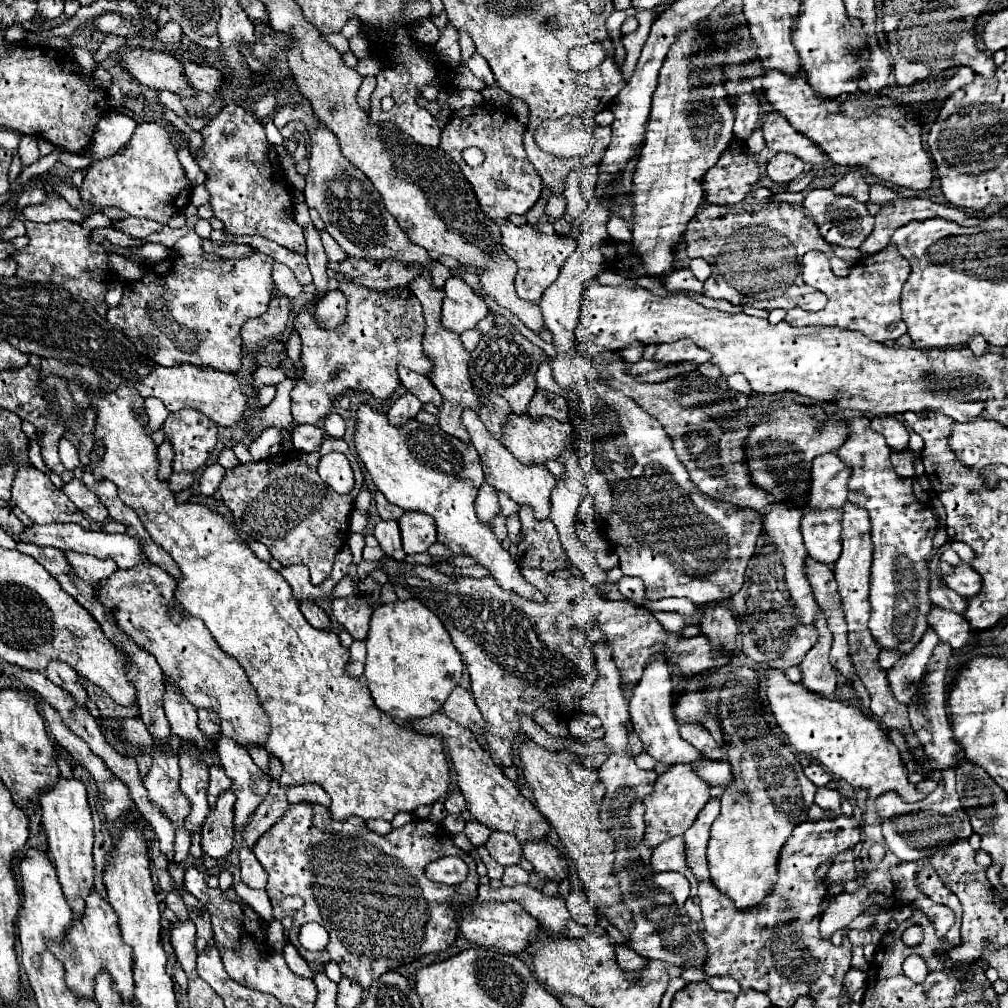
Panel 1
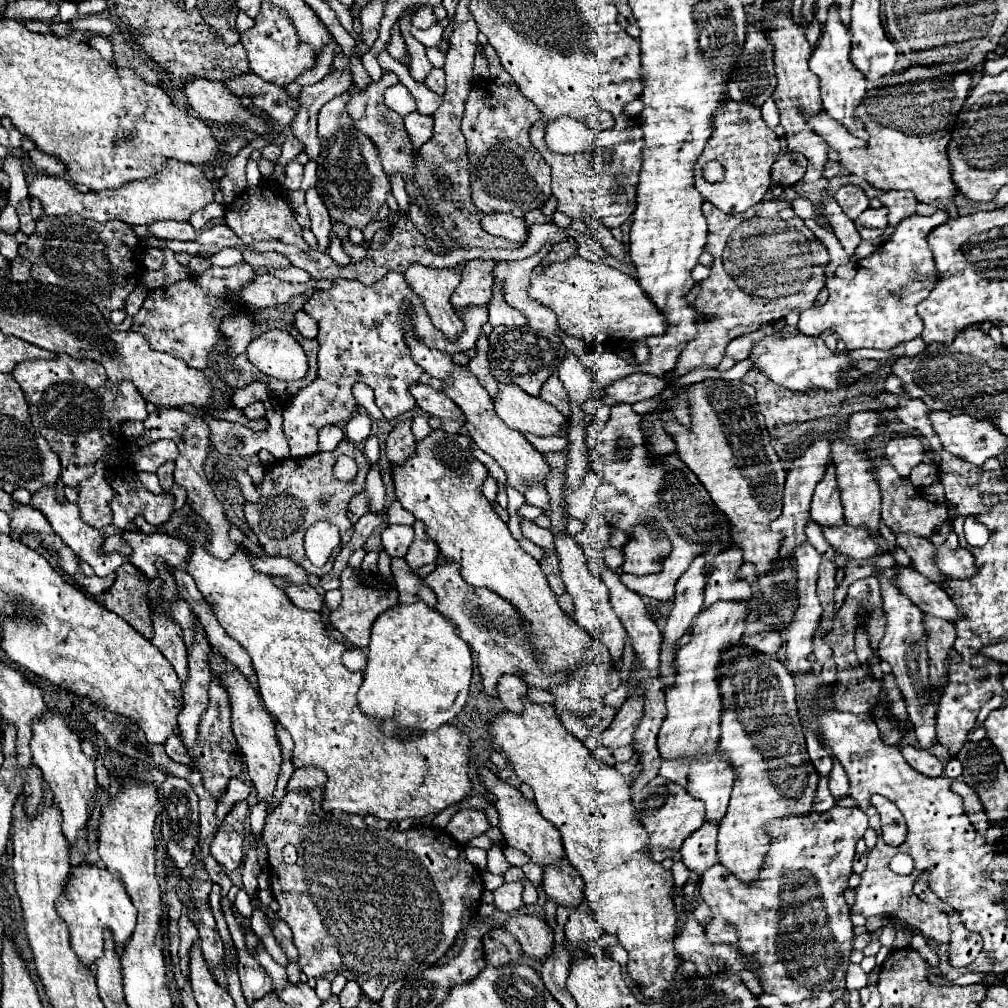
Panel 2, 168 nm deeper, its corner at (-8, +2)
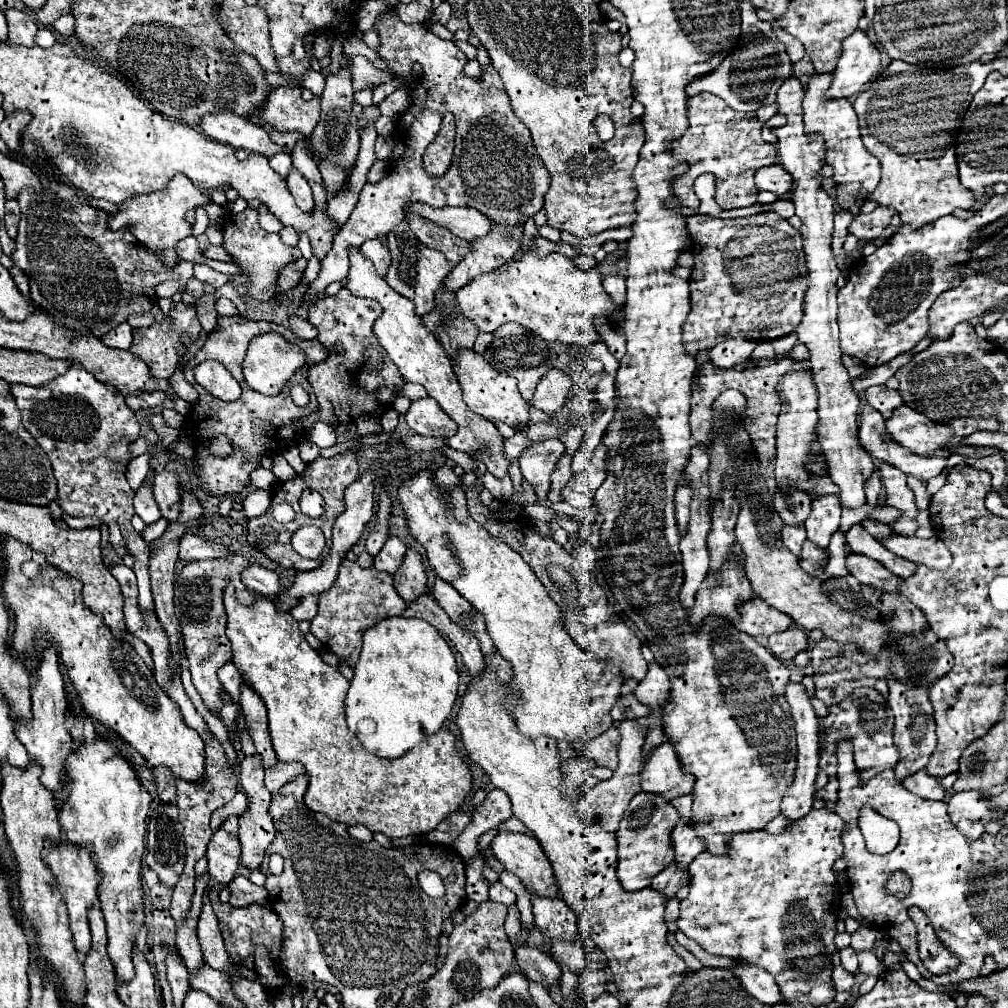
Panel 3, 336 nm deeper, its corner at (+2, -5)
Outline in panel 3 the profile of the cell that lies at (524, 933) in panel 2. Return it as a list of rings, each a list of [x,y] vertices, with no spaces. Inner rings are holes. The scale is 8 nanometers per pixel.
[[[519,945],[515,949],[515,955],[517,955],[517,963],[523,969],[523,973],[527,975],[527,979],[541,983],[547,991],[559,983],[559,979],[561,979],[559,965],[555,965],[555,961],[549,955],[545,955],[543,951],[539,951],[537,947]]]

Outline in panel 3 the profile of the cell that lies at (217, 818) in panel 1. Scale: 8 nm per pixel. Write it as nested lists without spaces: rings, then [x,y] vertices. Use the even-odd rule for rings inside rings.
[[[237,817],[227,819],[223,827],[213,833],[205,855],[209,861],[209,875],[215,877],[219,883],[229,885],[235,877],[241,855],[241,843],[237,837]]]

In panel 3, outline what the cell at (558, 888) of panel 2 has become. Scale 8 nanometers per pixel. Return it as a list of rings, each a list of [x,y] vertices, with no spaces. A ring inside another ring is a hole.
[[[531,897],[533,903],[533,919],[541,935],[547,939],[577,939],[577,917],[567,907],[561,897],[547,899],[547,897]]]

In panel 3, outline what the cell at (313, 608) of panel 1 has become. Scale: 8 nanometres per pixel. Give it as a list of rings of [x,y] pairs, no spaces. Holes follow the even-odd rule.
[[[249,565],[241,573],[241,581],[245,587],[255,589],[259,595],[265,595],[265,597],[275,597],[279,591],[285,589],[285,587],[281,587],[279,575],[275,571],[263,569],[259,565]]]

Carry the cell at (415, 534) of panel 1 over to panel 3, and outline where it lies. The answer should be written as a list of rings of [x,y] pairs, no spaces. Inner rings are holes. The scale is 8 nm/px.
[[[413,549],[407,551],[405,561],[393,575],[393,579],[395,579],[395,591],[403,597],[407,605],[427,593],[427,575],[417,551]]]

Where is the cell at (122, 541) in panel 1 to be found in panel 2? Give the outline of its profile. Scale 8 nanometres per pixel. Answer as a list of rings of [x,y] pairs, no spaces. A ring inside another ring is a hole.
[[[141,530],[121,532],[123,540],[131,546],[131,564],[137,566],[147,578],[157,576],[157,564],[179,566],[189,554],[189,544],[167,532],[143,534]]]

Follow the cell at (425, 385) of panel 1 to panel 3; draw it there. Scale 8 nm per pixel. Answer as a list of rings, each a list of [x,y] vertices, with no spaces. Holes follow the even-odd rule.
[[[431,397],[411,401],[411,407],[405,415],[407,425],[425,437],[451,437],[457,431],[457,423],[439,407],[439,403]]]

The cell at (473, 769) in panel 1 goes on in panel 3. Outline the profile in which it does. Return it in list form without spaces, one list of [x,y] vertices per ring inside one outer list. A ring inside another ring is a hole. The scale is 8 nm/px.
[[[499,831],[491,841],[491,851],[503,863],[503,867],[515,873],[525,885],[529,895],[557,897],[557,883],[551,871],[551,863],[533,835],[519,835],[509,831]]]

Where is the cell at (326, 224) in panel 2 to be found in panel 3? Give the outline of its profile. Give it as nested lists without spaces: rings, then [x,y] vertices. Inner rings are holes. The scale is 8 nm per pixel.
[[[291,167],[289,175],[287,175],[287,187],[289,187],[291,195],[295,197],[297,205],[303,207],[303,211],[311,211],[311,203],[313,203],[311,187],[309,187],[307,179],[295,167]]]

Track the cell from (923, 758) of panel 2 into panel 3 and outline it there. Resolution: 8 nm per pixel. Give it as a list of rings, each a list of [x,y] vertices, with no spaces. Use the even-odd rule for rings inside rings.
[[[919,771],[911,777],[907,777],[903,781],[903,787],[907,791],[923,797],[923,799],[933,799],[933,801],[943,801],[945,799],[945,789],[941,787],[941,783],[935,777],[927,775],[925,771]]]

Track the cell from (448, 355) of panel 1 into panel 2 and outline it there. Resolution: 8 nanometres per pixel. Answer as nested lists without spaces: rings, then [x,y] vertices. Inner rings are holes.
[[[411,264],[405,272],[405,280],[423,298],[423,304],[431,316],[435,328],[439,328],[449,340],[457,340],[465,332],[463,320],[455,314],[449,298],[459,284],[459,274],[451,268],[425,268],[421,264]]]

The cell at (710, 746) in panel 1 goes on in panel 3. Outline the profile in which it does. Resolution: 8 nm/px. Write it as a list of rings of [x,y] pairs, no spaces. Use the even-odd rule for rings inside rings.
[[[679,821],[671,831],[671,845],[675,849],[673,863],[679,869],[687,869],[691,859],[695,859],[699,851],[705,851],[705,841],[697,835],[695,825],[685,825],[683,821]]]

